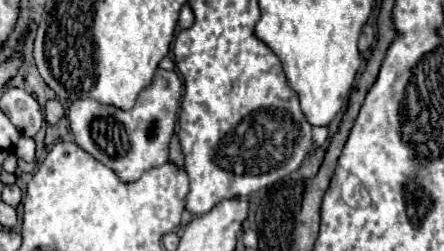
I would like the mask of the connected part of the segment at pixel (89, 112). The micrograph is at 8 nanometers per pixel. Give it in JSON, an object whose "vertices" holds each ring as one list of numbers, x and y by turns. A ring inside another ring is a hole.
{"vertices":[[158,69,152,83,140,91,130,111,102,105,94,99,78,99,68,111,74,143,88,151,96,161,112,169,122,183,132,183,140,179,144,171,160,167,168,161,168,143,174,135,180,97,182,81,176,71]]}

